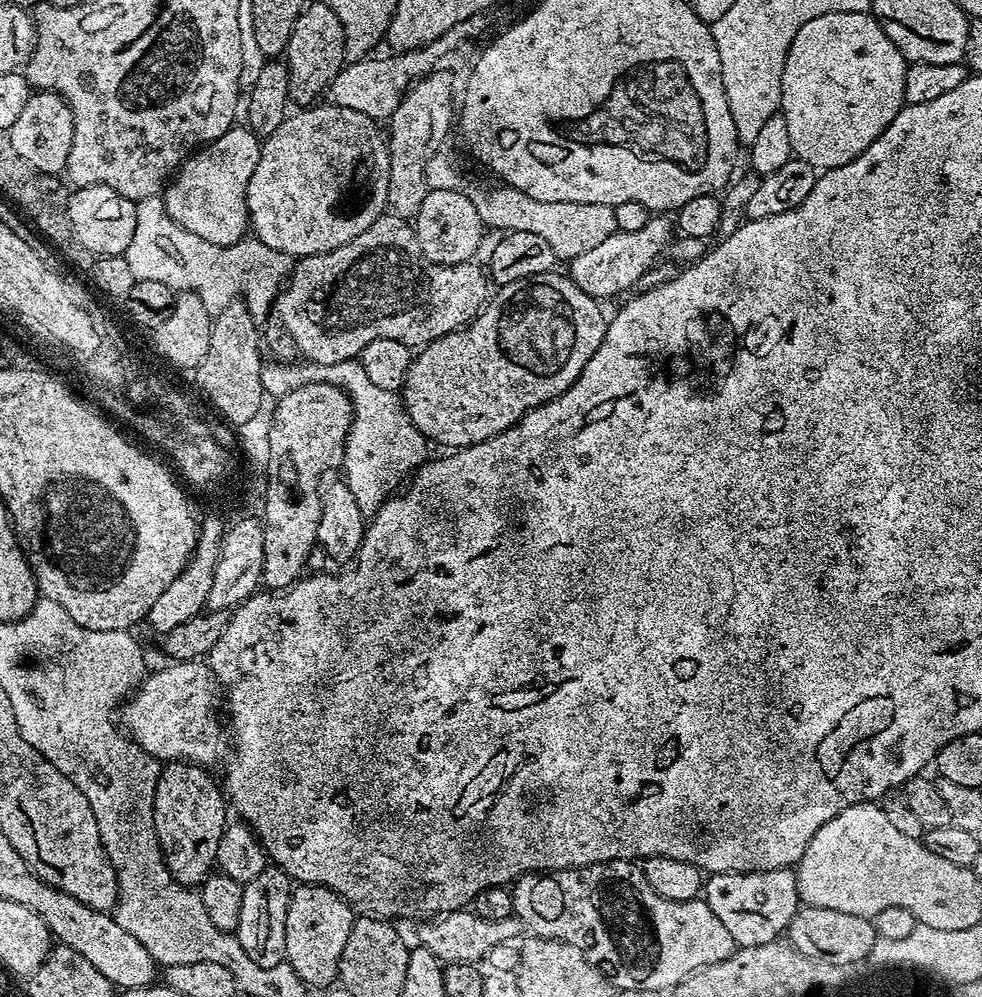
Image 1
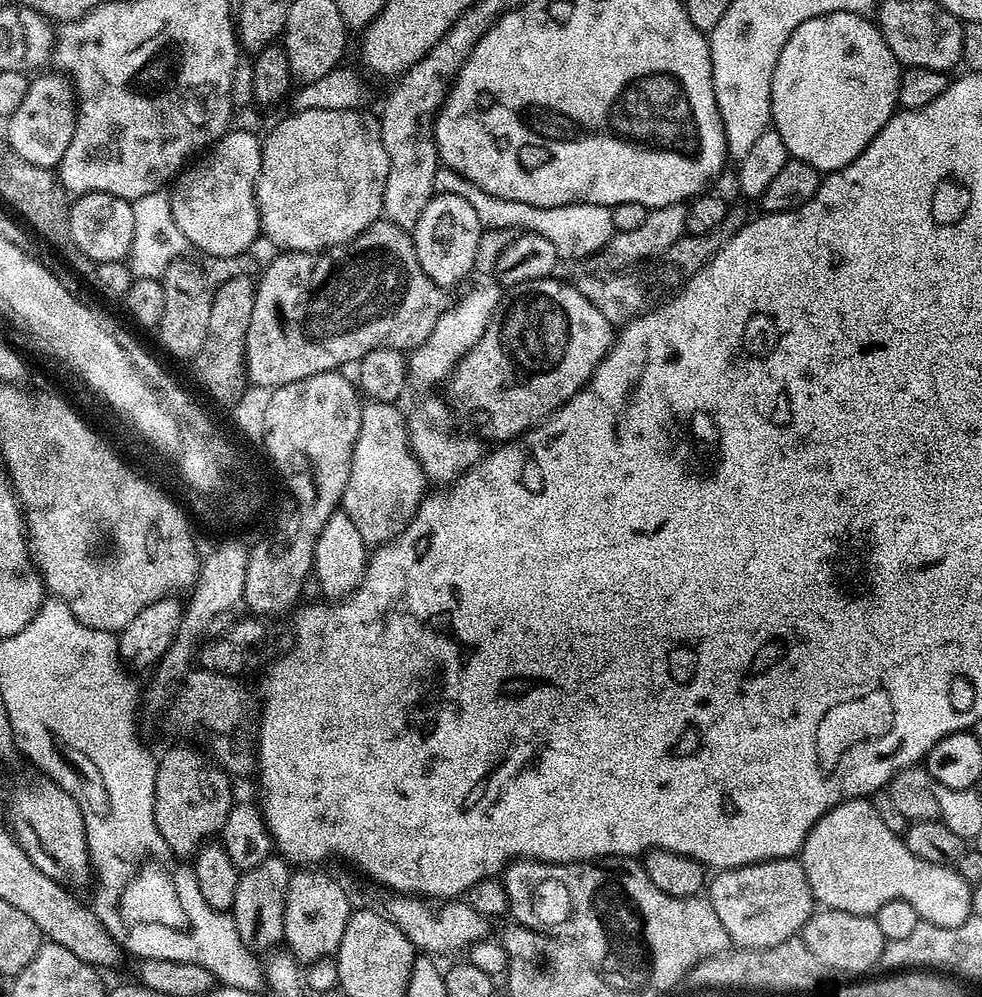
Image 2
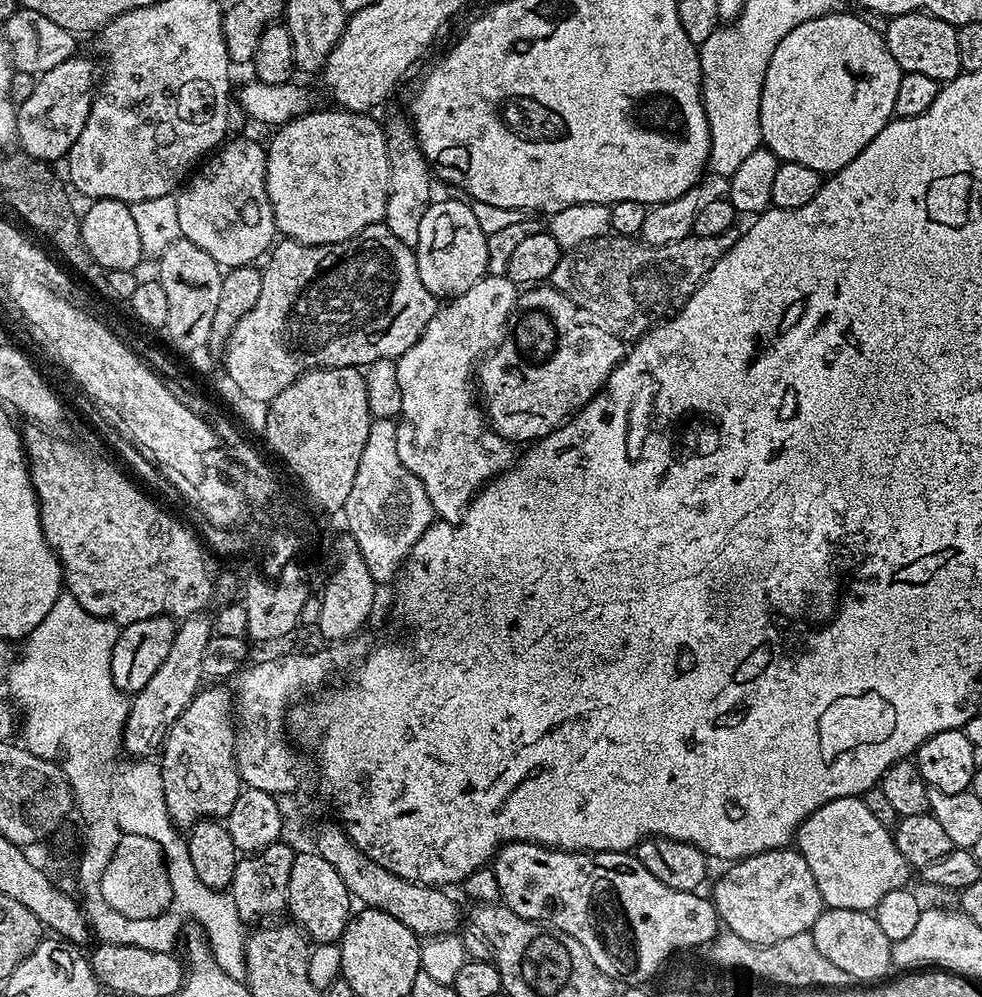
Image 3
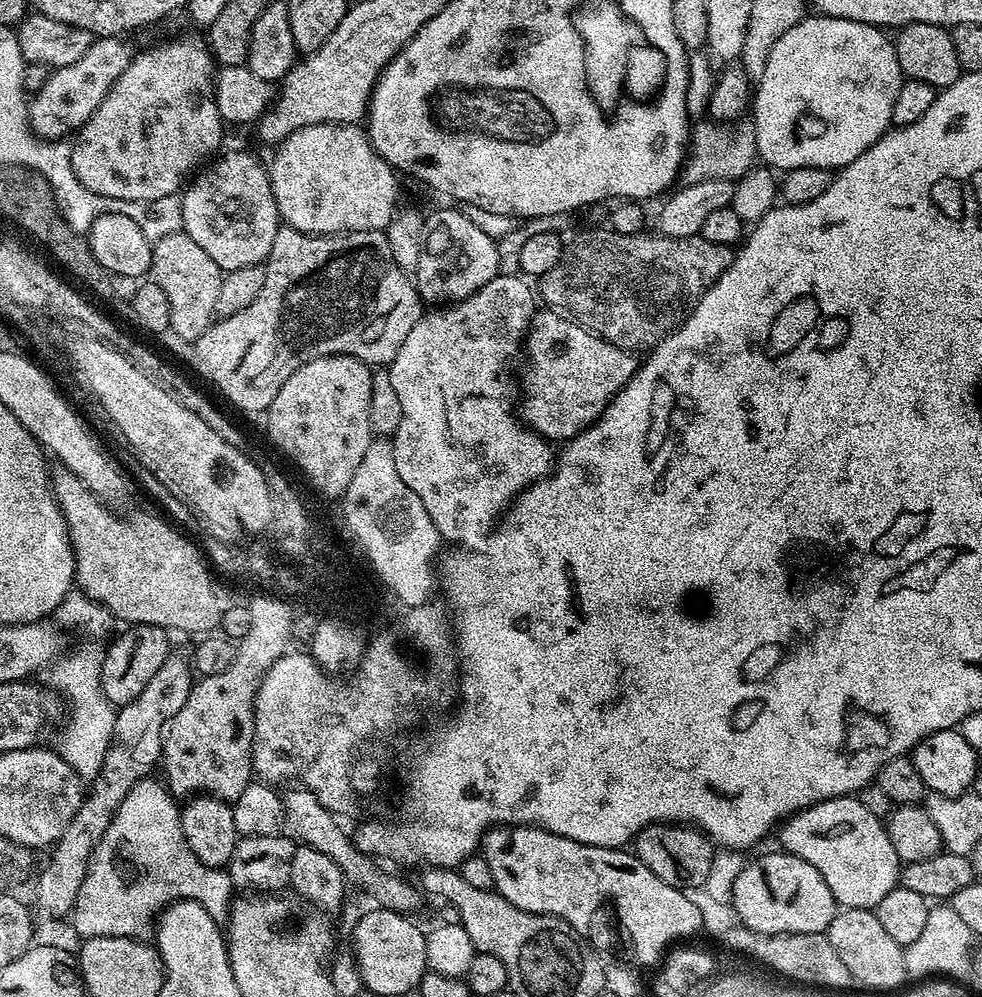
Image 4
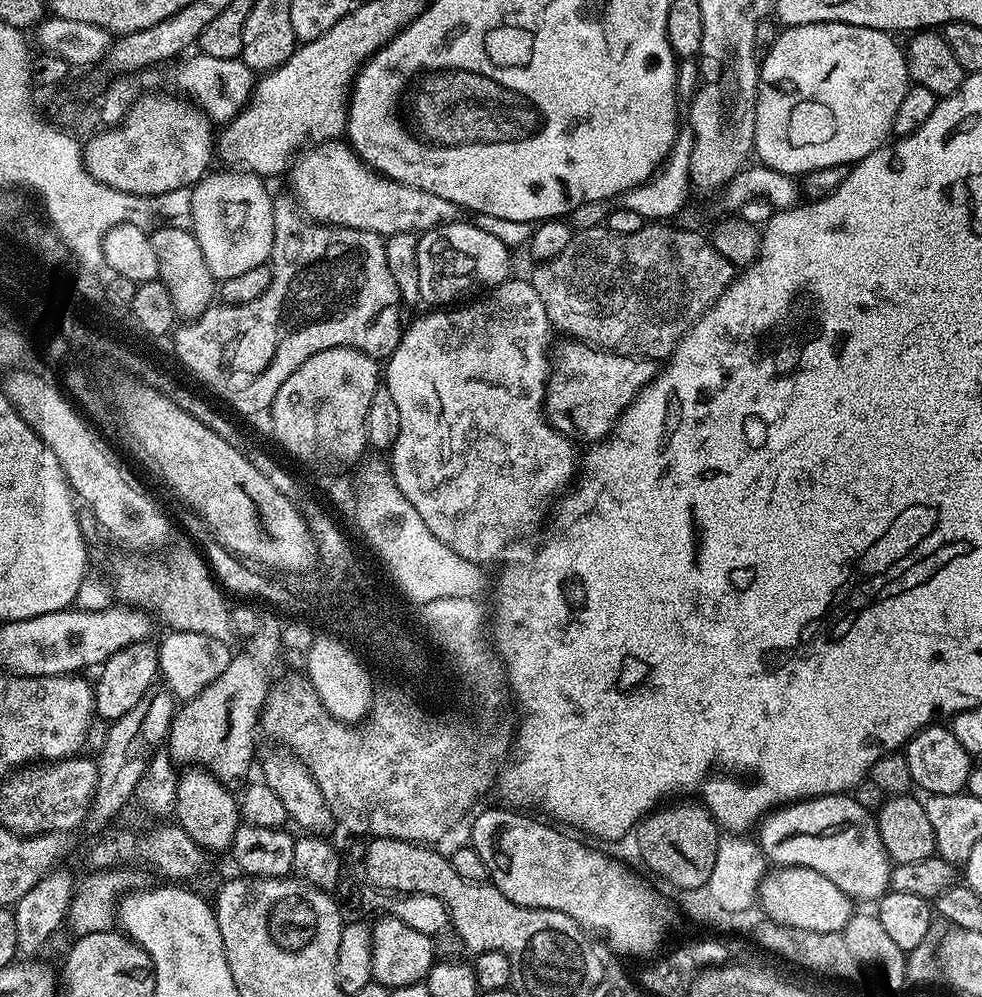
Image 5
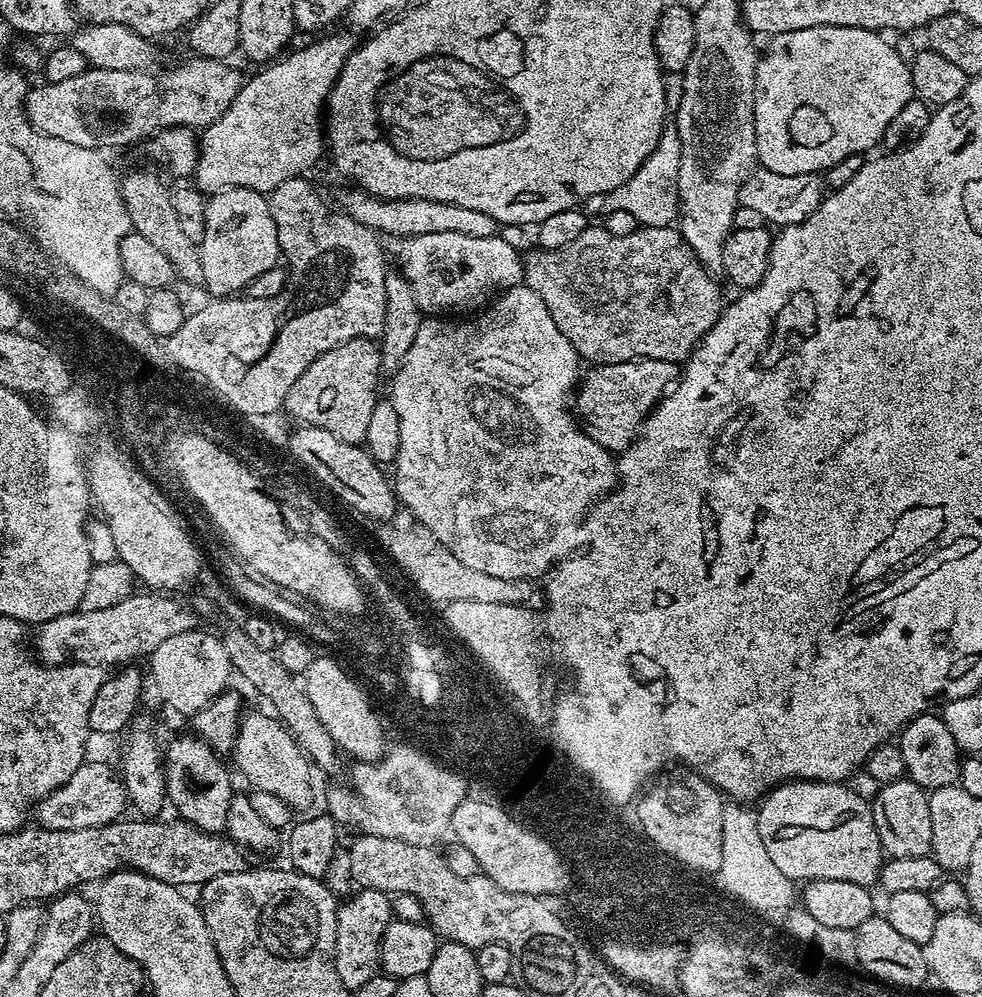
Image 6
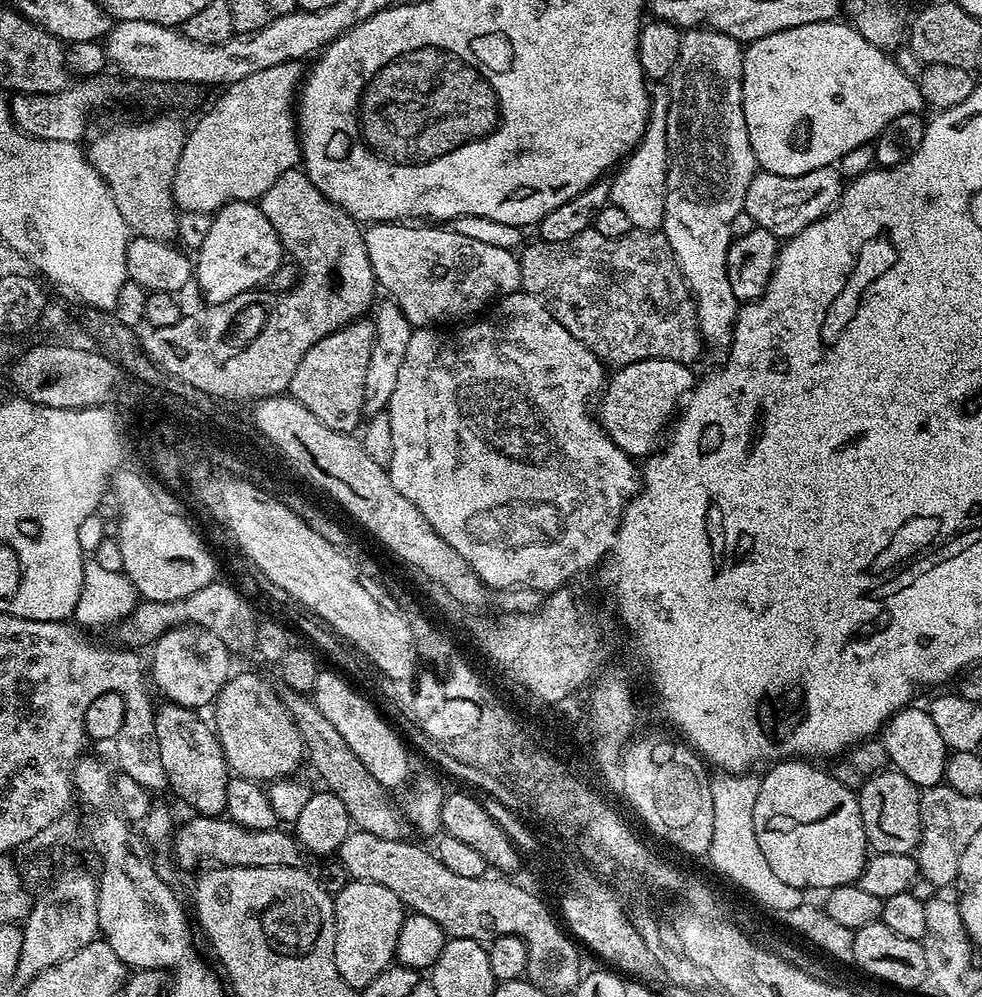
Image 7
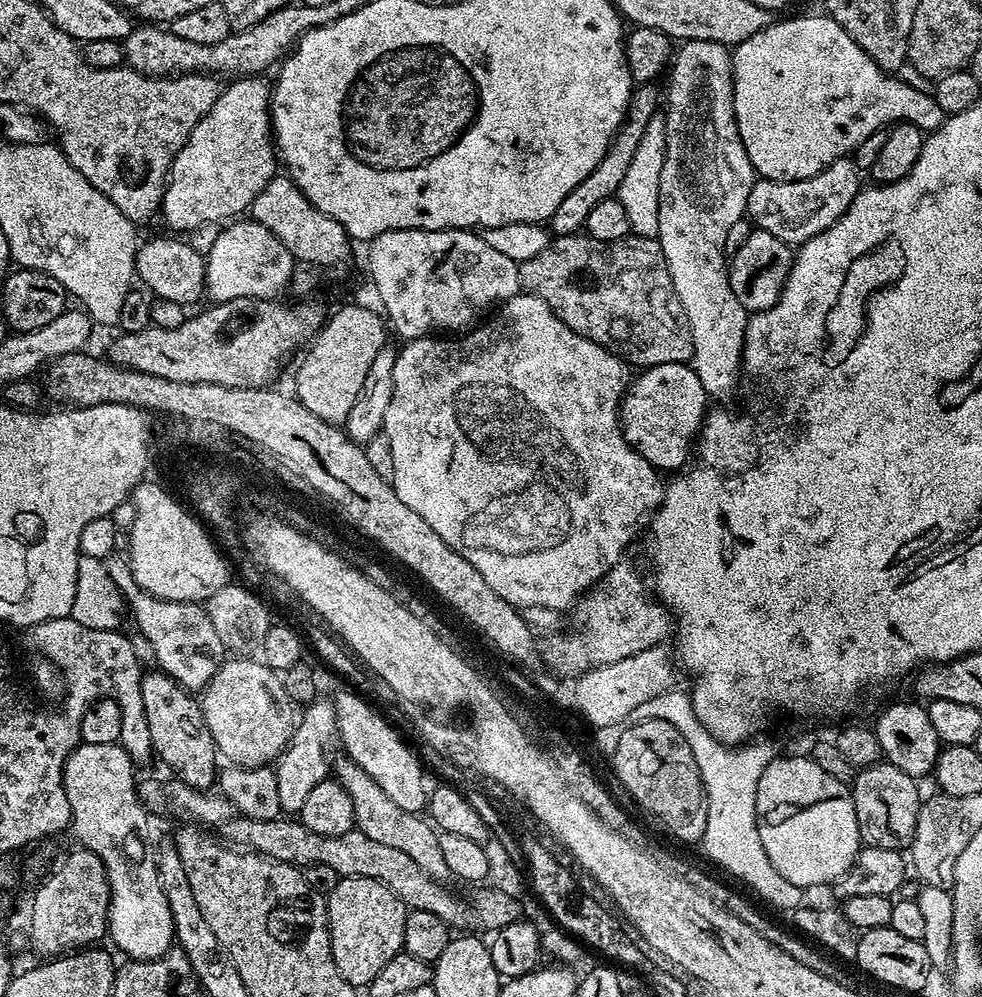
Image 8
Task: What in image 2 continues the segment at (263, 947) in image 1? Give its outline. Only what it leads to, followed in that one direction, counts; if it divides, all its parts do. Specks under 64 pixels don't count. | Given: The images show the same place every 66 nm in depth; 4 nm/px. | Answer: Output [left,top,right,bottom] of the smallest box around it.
[230,854,289,954]

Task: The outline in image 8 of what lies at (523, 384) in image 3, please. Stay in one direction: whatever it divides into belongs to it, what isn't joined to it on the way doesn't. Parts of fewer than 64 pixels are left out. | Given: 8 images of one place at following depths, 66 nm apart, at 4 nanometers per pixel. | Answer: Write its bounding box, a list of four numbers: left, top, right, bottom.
[620,363,710,469]

